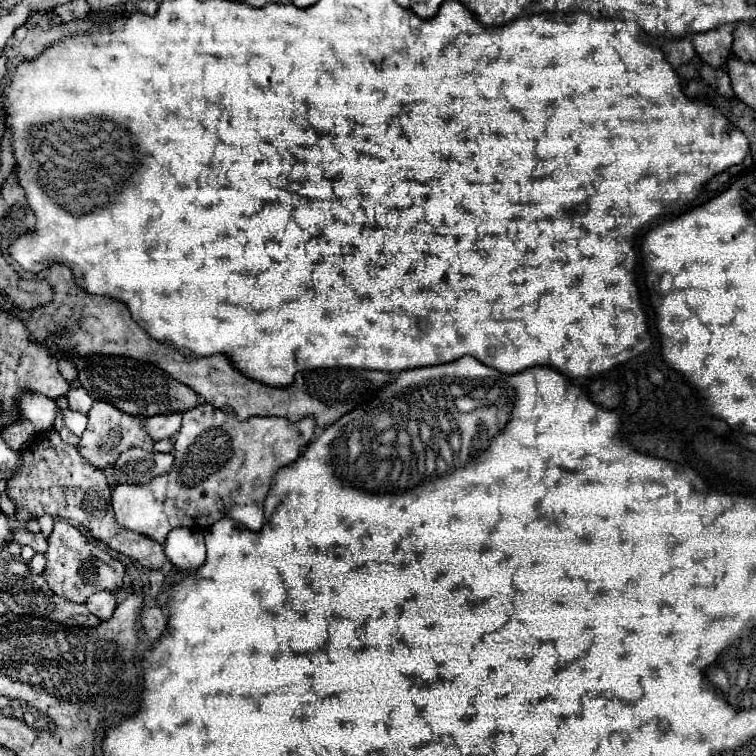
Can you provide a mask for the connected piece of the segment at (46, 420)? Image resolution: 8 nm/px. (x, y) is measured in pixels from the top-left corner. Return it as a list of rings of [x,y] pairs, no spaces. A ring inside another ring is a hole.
[[[17,392],[17,410],[19,414],[29,420],[37,432],[47,432],[53,428],[57,404],[55,400],[35,394],[35,392]]]

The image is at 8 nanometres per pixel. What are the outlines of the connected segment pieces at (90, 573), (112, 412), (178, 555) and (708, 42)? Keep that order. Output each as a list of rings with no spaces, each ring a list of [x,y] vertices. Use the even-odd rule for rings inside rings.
[[[57,520],[53,534],[49,536],[49,548],[45,552],[47,566],[43,570],[43,578],[53,594],[63,596],[71,602],[83,604],[91,594],[107,590],[119,592],[123,586],[125,564],[113,558],[105,544],[97,544],[93,538],[87,538],[77,526],[69,524],[67,520]]]
[[[93,402],[87,416],[89,416],[89,422],[87,422],[87,428],[85,428],[79,444],[77,444],[77,450],[95,468],[99,468],[99,470],[111,468],[117,462],[117,458],[121,456],[121,452],[125,452],[129,448],[145,448],[147,452],[153,452],[155,442],[143,428],[145,418],[129,416],[107,402]]]
[[[175,528],[165,540],[165,554],[173,566],[181,570],[197,570],[207,558],[203,532],[191,528]]]
[[[735,24],[729,26],[719,26],[717,30],[709,30],[705,34],[693,34],[691,42],[701,56],[701,60],[713,68],[721,68],[727,58],[731,56],[731,40],[733,40],[733,28]]]

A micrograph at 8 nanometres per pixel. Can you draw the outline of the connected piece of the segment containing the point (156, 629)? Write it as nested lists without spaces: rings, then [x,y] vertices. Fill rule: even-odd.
[[[145,606],[141,610],[141,622],[151,644],[159,640],[159,636],[165,632],[165,626],[167,626],[167,618],[159,606]]]

